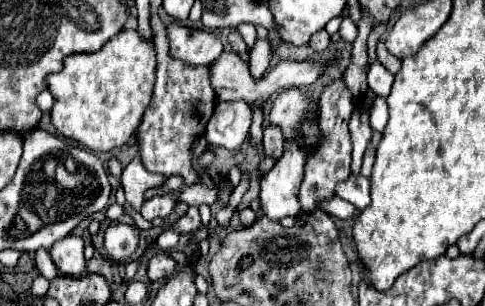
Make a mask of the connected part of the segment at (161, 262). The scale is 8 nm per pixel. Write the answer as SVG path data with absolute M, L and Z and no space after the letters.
M156 251L148 261L148 277L150 277L150 281L168 279L168 277L174 275L174 271L176 271L176 261L164 251Z

